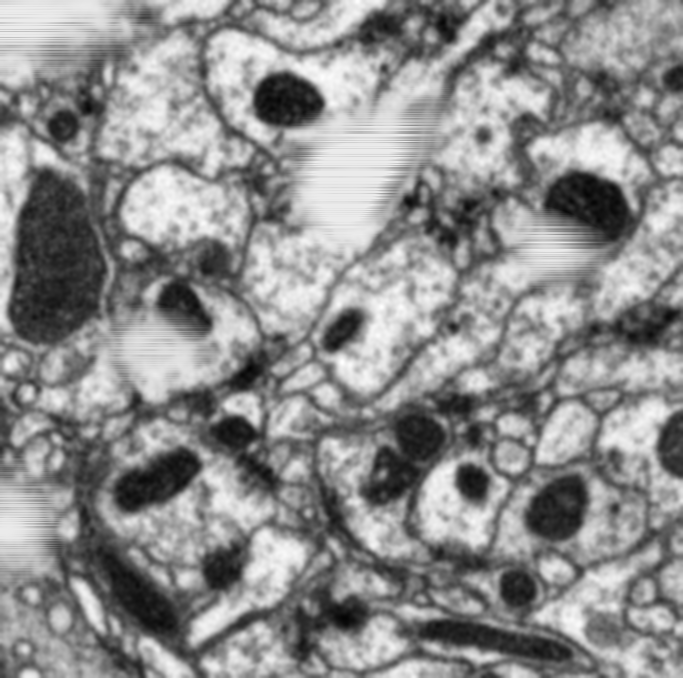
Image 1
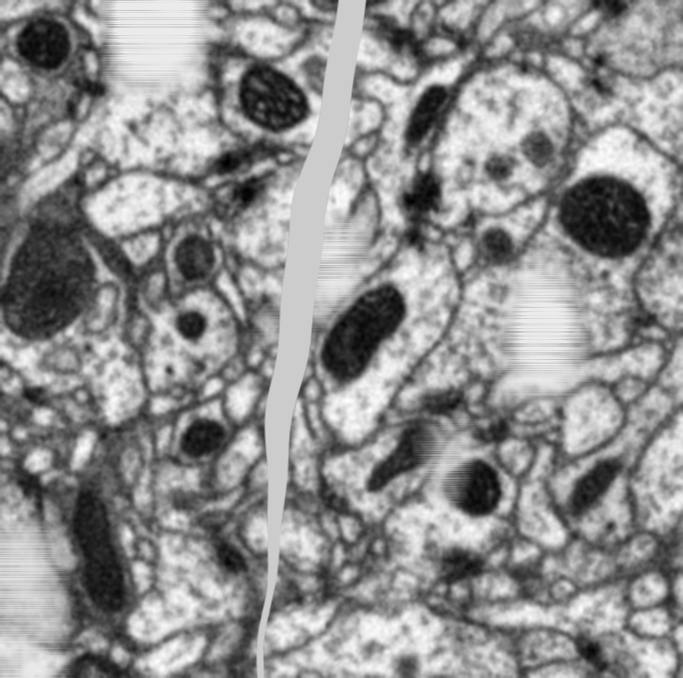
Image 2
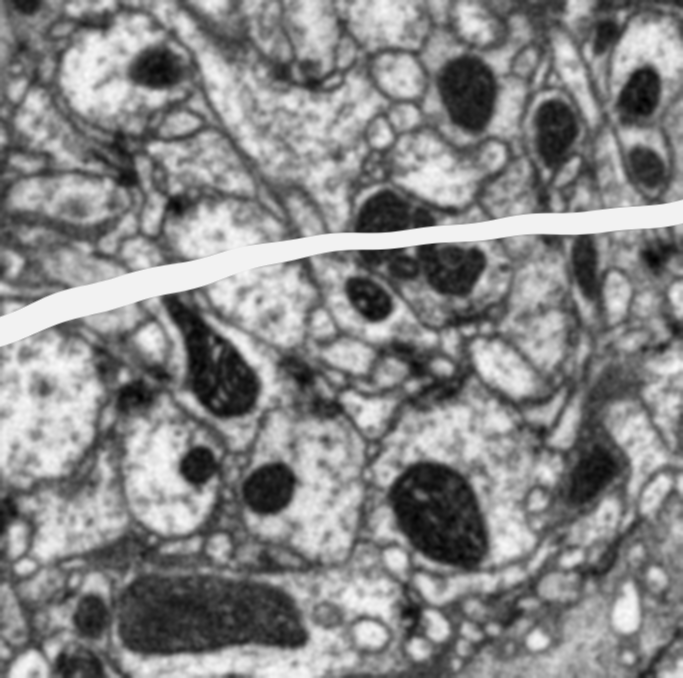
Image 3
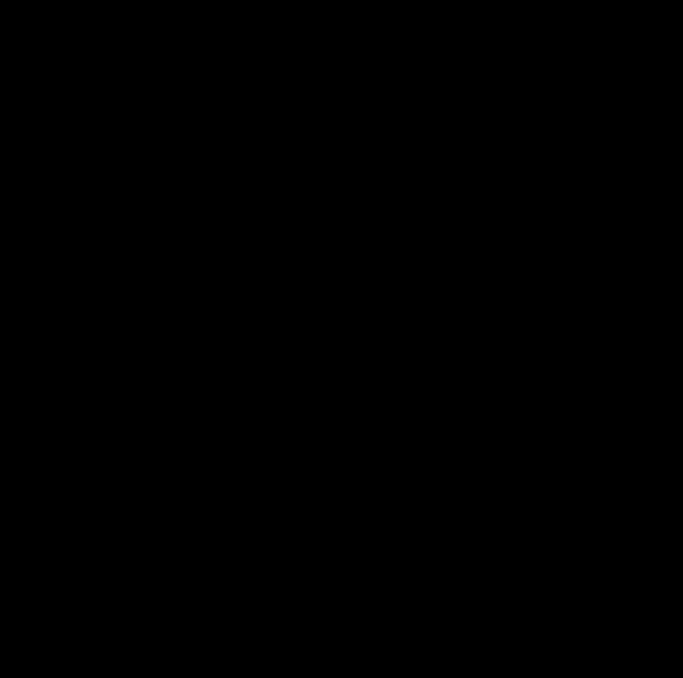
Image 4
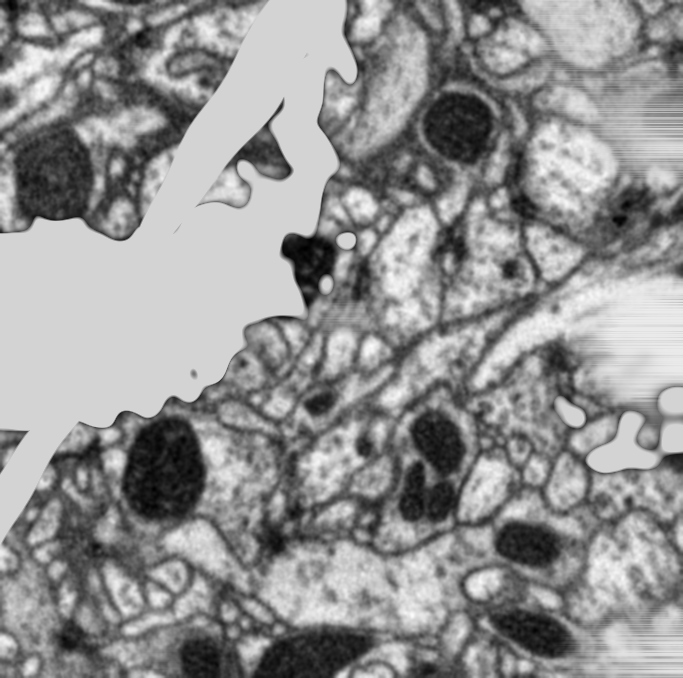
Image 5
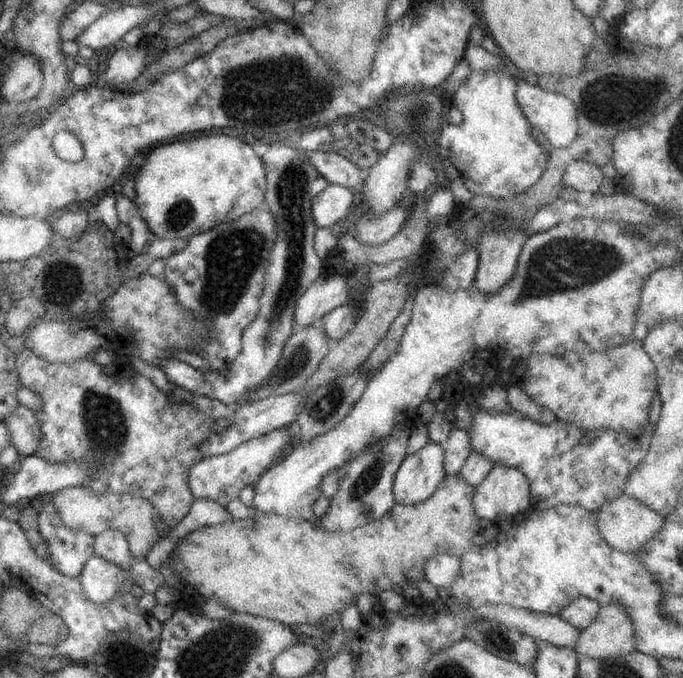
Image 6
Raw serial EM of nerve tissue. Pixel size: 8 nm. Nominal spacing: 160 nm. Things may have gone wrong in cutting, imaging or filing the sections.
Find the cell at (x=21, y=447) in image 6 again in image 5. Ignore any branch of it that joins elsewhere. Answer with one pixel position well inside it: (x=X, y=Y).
(x=307, y=583)

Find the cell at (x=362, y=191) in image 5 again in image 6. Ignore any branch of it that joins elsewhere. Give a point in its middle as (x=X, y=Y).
(x=330, y=205)

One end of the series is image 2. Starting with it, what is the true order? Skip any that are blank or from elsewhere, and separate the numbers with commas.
2, 1, 3, 5, 6

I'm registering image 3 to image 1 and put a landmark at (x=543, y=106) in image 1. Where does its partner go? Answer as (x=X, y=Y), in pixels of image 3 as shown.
(x=51, y=104)

